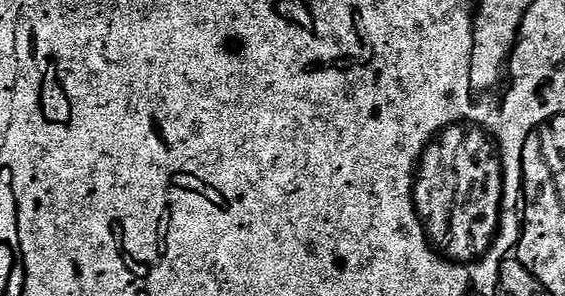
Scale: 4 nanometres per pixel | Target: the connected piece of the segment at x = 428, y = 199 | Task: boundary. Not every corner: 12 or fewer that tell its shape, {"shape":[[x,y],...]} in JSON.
{"shape":[[447,127],[423,149],[415,211],[440,255],[492,250],[503,166],[487,132]]}

